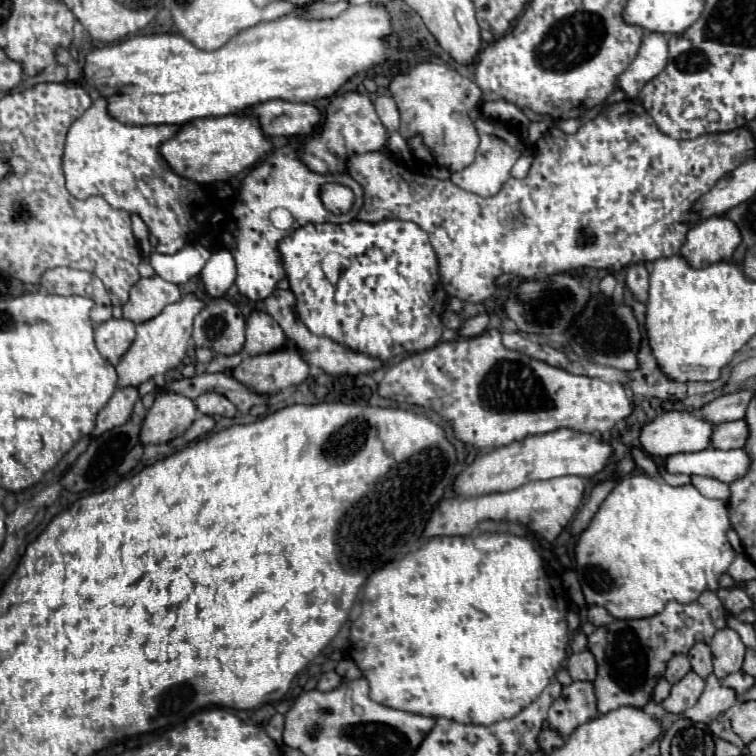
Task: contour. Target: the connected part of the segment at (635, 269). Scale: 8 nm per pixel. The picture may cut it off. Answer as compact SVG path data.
M633 264L627 268L627 286L633 292L633 296L639 302L647 300L647 290L649 290L649 272L645 264Z

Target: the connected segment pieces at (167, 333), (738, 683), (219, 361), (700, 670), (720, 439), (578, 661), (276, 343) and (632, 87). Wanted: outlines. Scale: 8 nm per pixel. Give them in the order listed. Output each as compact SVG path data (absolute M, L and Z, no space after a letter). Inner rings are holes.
M185 294L179 302L169 304L163 308L161 314L157 314L151 320L145 320L137 324L137 338L133 340L131 348L123 356L123 360L117 364L119 374L119 386L139 386L141 382L165 374L181 364L187 352L187 344L191 340L193 332L193 318L205 308L205 302L199 300L195 294Z
M735 672L735 674L725 676L725 678L721 680L721 684L727 686L727 688L733 688L737 694L741 694L741 692L749 690L749 688L755 684L755 678L753 678L753 676L747 676L747 674L743 674L743 672Z
M215 354L211 364L207 364L207 372L227 372L227 370L237 368L239 364L241 364L241 354L235 354L235 356L219 356L219 354Z
M699 642L691 648L689 652L689 660L691 660L691 670L697 672L701 678L707 678L713 672L713 664L711 664L711 650L705 642Z
M735 420L735 422L723 422L715 428L711 436L711 444L719 450L733 450L733 448L743 448L749 436L749 428L745 420Z
M589 650L573 654L567 662L567 668L569 668L569 674L573 680L595 680L595 676L597 676L595 656Z
M253 310L247 318L247 332L245 332L245 346L243 350L249 356L273 352L287 346L287 336L279 328L279 324L267 316L263 310Z
M645 32L637 58L631 62L627 72L617 80L619 88L627 98L635 98L639 90L653 80L667 64L667 36L659 32Z

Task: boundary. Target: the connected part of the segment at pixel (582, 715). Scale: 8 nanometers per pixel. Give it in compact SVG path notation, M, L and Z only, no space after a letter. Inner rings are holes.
M573 682L569 686L563 686L561 696L551 704L547 722L551 730L567 738L577 726L585 724L597 714L599 712L593 682Z

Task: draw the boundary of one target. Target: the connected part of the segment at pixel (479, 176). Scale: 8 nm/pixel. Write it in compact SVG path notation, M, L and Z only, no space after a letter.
M479 118L475 122L475 128L481 140L475 162L453 177L451 181L467 192L487 198L487 196L495 196L495 192L499 192L499 188L503 188L503 184L511 178L509 172L517 162L517 158L523 154L523 140L519 140L519 132L511 132L511 128L507 128L505 124L495 124L495 120Z

